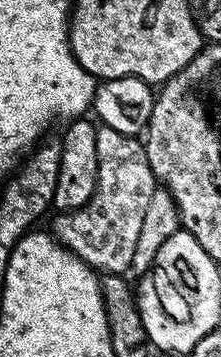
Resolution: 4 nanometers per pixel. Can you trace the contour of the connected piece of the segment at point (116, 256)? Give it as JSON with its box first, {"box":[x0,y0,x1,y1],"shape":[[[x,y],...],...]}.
{"box":[50,125,157,275],"shape":[[[100,125],[97,129],[97,188],[84,206],[56,213],[50,233],[83,263],[103,274],[126,275],[131,270],[133,251],[141,237],[145,208],[157,189],[149,168],[147,147],[138,137]]]}

